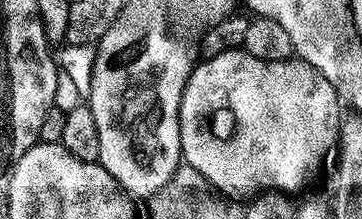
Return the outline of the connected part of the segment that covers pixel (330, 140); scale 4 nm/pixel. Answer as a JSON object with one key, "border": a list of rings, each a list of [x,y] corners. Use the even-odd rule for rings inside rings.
{"border":[[[242,48],[237,50],[226,50],[212,58],[203,58],[196,61],[191,69],[189,80],[185,84],[185,92],[181,96],[181,108],[179,109],[179,131],[181,132],[182,161],[193,167],[200,176],[206,180],[212,191],[218,192],[228,200],[247,200],[252,196],[268,190],[280,192],[292,192],[299,190],[311,178],[311,173],[323,162],[327,153],[332,153],[333,147],[339,140],[339,128],[341,125],[341,99],[335,93],[335,89],[321,72],[314,70],[309,64],[299,61],[292,56],[285,60],[257,60],[257,56],[249,56],[249,52]]]}

